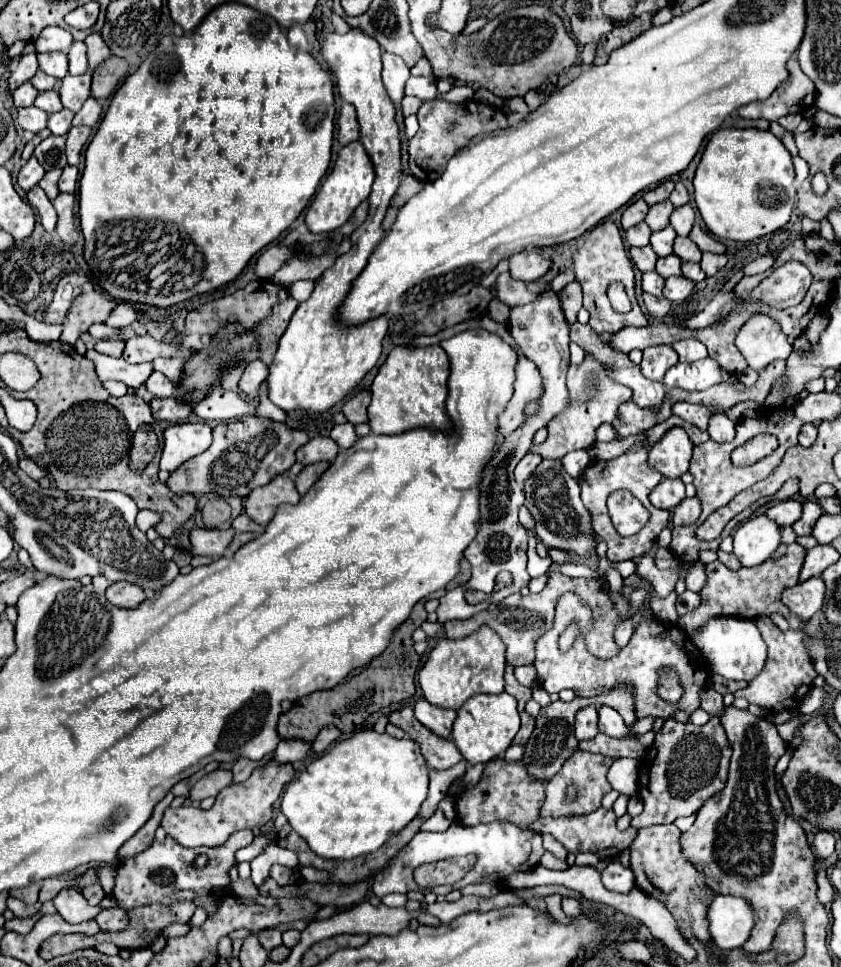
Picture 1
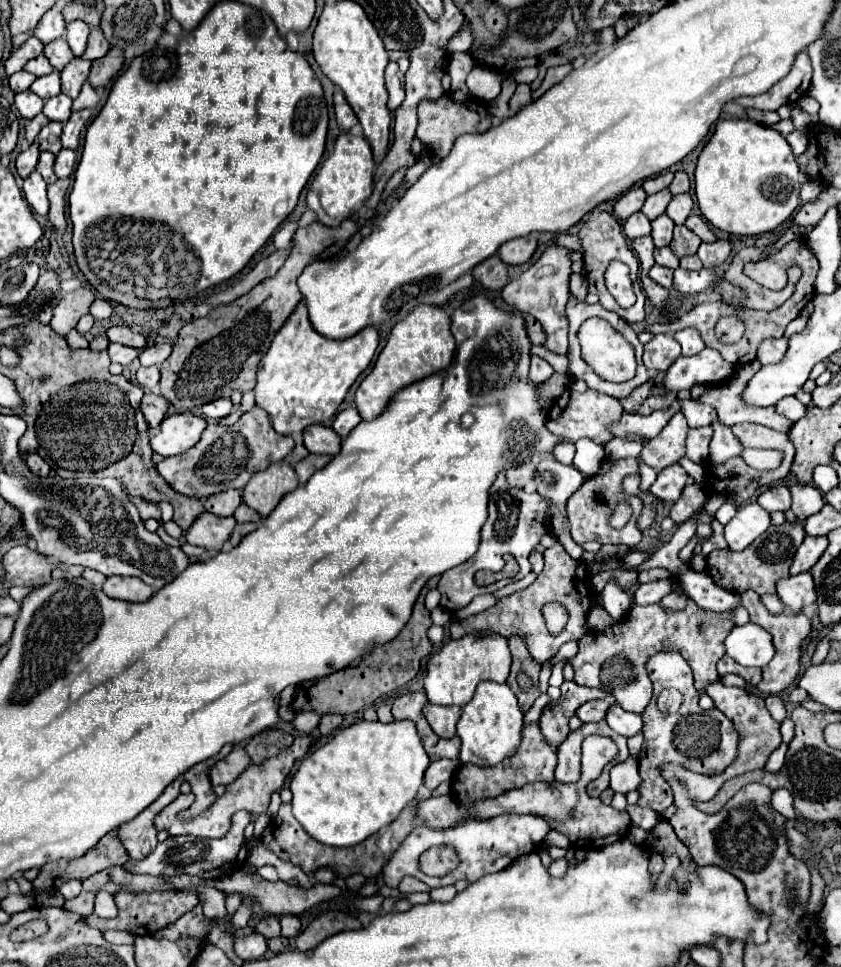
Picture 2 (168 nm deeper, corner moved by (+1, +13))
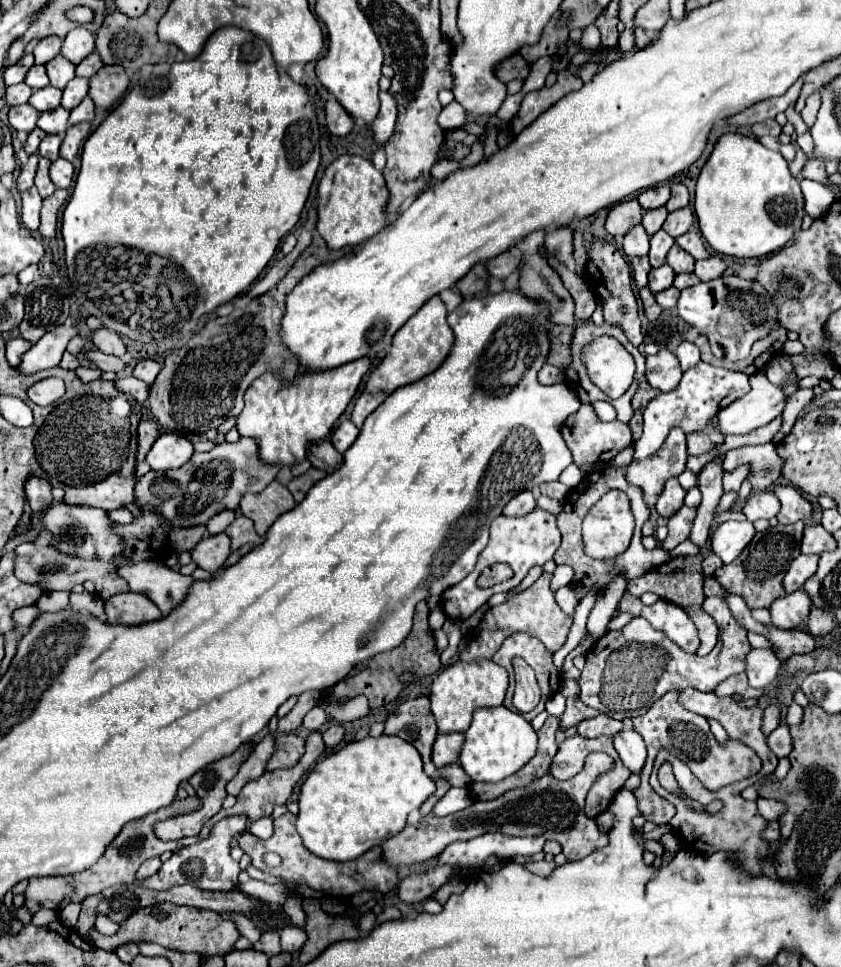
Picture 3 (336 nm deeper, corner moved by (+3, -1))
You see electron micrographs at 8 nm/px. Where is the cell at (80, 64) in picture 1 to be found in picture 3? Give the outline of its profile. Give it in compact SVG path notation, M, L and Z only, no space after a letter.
M83 26L71 30L65 40L63 40L63 50L61 54L73 62L79 64L83 59L87 58L91 52L95 50L95 34L85 30Z

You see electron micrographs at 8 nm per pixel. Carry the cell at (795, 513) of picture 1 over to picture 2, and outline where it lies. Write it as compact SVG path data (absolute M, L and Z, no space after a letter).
M775 484L775 486L767 488L763 494L759 494L757 504L763 506L767 512L787 510L791 506L791 492L785 484Z

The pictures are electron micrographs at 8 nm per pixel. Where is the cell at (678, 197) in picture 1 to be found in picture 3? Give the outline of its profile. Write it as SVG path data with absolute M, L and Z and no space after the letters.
M673 184L671 186L671 198L665 204L665 208L669 212L673 212L673 210L679 210L679 208L685 208L687 204L689 204L689 192L687 192L687 188L683 184Z

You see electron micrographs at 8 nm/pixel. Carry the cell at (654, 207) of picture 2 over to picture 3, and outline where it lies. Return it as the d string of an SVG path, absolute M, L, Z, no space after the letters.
M665 206L655 208L655 210L649 210L649 212L645 212L645 214L643 214L641 224L643 224L643 228L647 230L647 234L649 234L649 236L653 236L653 234L663 226L663 222L665 222L667 214L669 214L669 212L665 210Z

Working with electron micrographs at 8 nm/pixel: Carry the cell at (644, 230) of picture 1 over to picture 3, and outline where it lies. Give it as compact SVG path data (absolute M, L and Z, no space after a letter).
M641 224L631 228L625 238L623 238L623 252L633 258L633 256L645 256L649 252L649 236Z

